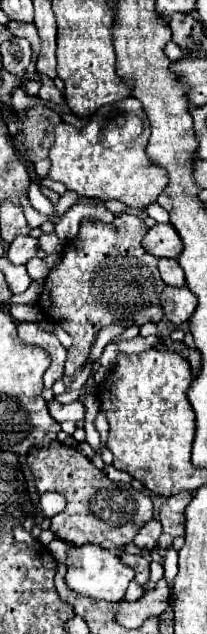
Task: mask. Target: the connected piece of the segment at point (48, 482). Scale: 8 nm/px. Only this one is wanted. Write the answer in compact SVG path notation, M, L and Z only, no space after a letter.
M48 445L44 449L32 449L28 453L28 457L38 457L36 465L32 465L38 493L56 491L62 493L68 501L68 507L50 519L50 529L58 539L70 545L78 547L94 543L114 555L120 555L122 549L134 541L136 531L148 519L152 519L152 501L142 491L110 481L94 463L90 463L86 455L74 450L75 453L50 453Z

